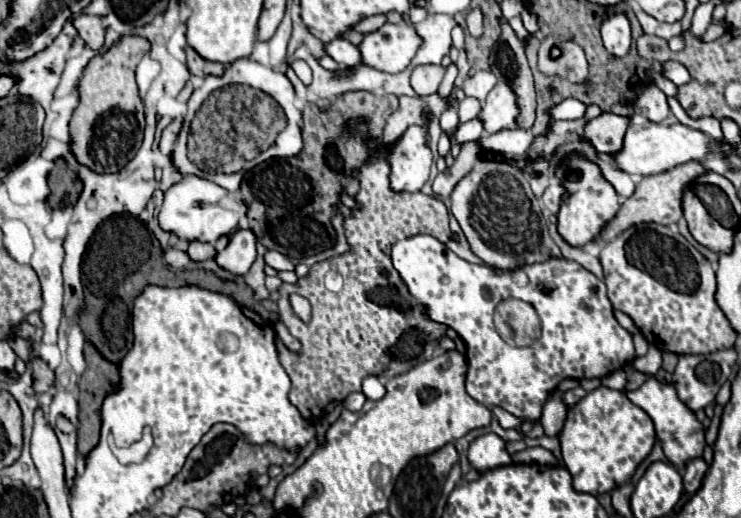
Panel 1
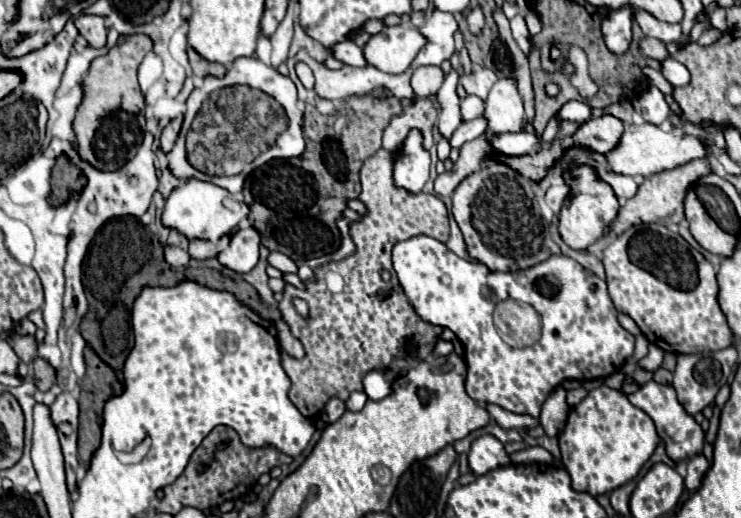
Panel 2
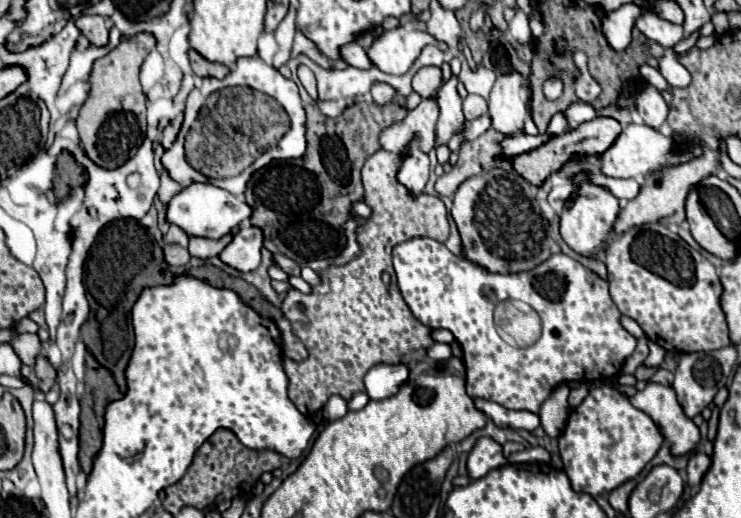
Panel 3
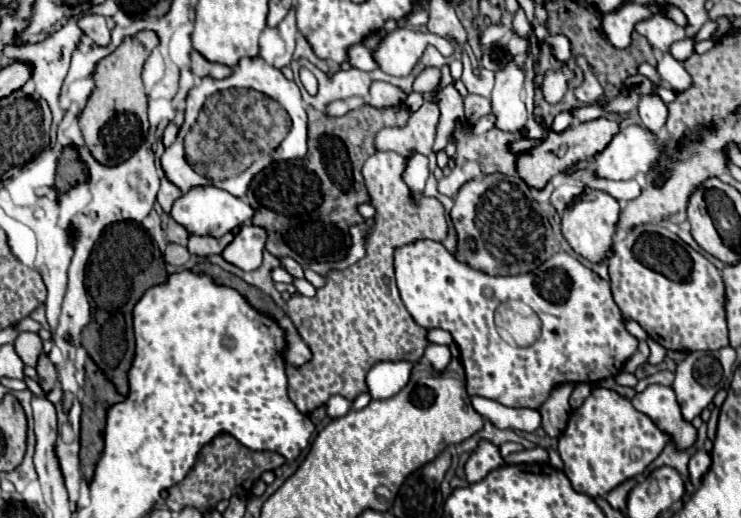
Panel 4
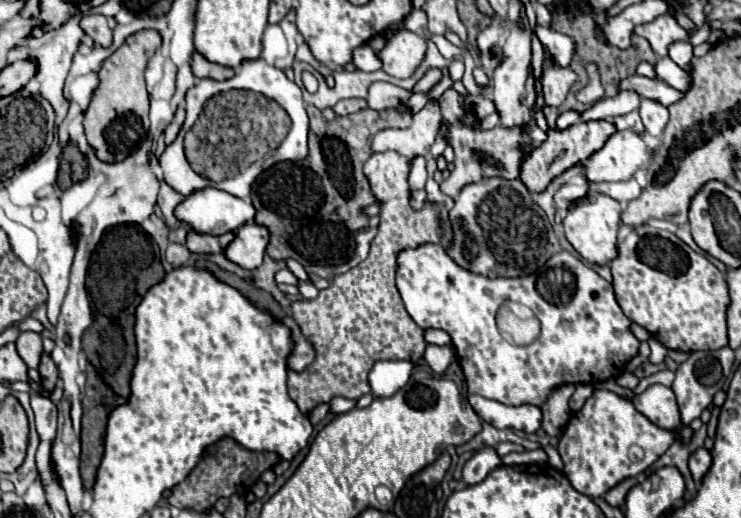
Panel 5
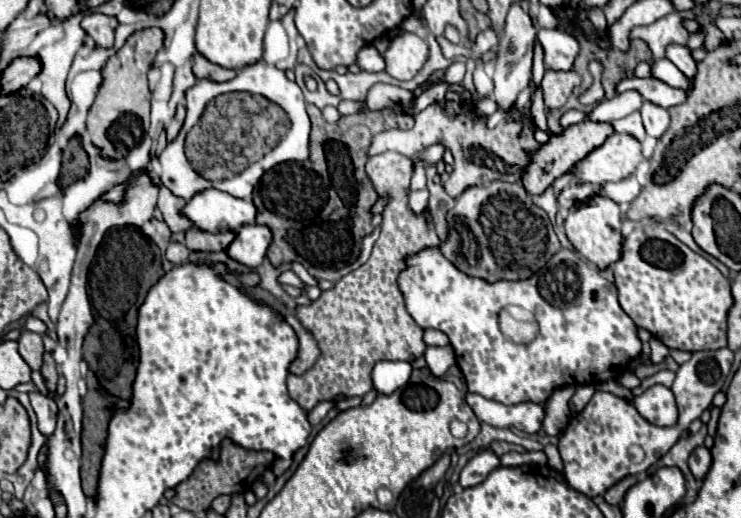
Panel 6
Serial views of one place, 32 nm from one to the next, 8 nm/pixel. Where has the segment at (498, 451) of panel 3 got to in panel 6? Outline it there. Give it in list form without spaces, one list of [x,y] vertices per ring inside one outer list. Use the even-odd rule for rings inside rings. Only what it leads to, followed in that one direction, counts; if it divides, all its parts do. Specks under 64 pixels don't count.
[[[484,450],[480,454],[476,454],[460,472],[460,486],[462,488],[470,488],[476,486],[480,482],[484,482],[484,478],[496,470],[500,466],[498,456],[494,456],[490,450]]]

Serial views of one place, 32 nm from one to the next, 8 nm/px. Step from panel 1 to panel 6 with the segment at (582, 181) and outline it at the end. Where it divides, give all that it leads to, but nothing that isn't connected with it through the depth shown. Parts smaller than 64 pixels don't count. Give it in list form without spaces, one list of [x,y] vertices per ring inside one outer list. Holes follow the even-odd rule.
[[[596,196],[592,200],[576,206],[574,210],[570,210],[564,226],[566,226],[568,240],[574,244],[574,248],[584,258],[588,258],[592,264],[596,264],[600,270],[606,270],[616,260],[620,260],[622,240],[624,240],[622,238],[622,216],[620,216],[620,206],[616,202],[612,202],[610,198]]]

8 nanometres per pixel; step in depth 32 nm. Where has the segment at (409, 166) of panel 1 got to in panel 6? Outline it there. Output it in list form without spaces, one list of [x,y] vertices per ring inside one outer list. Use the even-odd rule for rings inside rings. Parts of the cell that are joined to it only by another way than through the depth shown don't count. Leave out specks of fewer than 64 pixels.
[[[416,164],[410,190],[422,190],[422,188],[426,188],[426,172],[424,172],[424,164]]]

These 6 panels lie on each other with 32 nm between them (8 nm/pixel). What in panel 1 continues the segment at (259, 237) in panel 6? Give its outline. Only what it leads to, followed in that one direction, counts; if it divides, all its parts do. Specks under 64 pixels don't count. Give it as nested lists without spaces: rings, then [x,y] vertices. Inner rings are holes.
[[[250,228],[236,230],[230,236],[230,244],[216,256],[216,262],[232,274],[246,274],[256,262],[256,244],[258,238]]]

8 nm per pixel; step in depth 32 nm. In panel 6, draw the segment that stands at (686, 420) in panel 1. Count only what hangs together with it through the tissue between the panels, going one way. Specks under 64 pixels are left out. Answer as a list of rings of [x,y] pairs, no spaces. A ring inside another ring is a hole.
[[[652,386],[642,396],[636,396],[634,408],[654,426],[672,426],[678,420],[674,394],[666,386]]]

